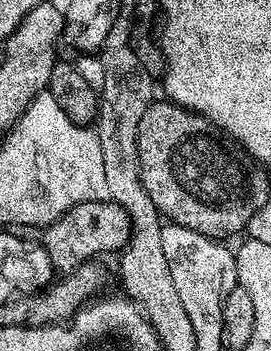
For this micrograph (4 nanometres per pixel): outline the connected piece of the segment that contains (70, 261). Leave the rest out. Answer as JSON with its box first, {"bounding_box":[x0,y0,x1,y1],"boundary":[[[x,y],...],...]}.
{"bounding_box":[45,199,132,274],"boundary":[[[111,199],[89,200],[72,206],[67,212],[58,217],[62,224],[54,220],[45,225],[45,229],[54,232],[54,252],[47,252],[48,258],[54,256],[51,266],[55,273],[65,274],[95,259],[97,252],[110,252],[113,248],[122,250],[131,238],[132,223],[122,206]]]}

